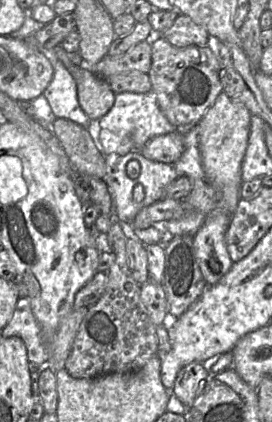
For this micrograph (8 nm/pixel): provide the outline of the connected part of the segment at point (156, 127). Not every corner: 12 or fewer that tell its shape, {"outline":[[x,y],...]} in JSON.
{"outline":[[153,90],[115,94],[99,120],[98,149],[105,155],[141,152],[175,126]]}

